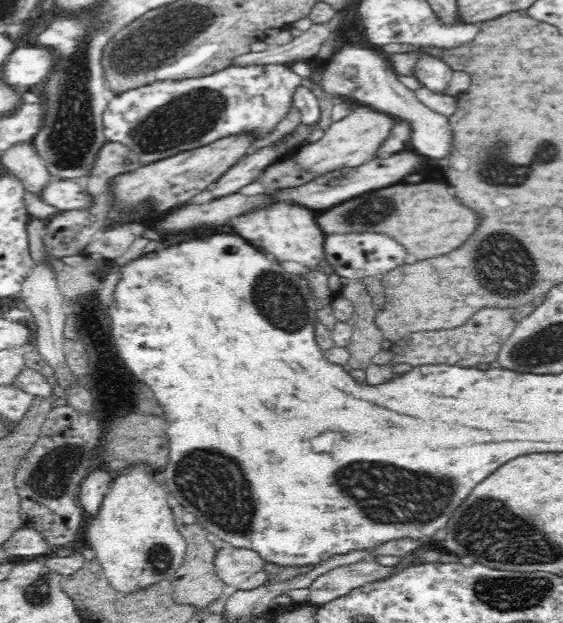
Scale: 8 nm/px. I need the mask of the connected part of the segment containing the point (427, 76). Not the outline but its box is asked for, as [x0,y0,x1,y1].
[413,55,452,93]

